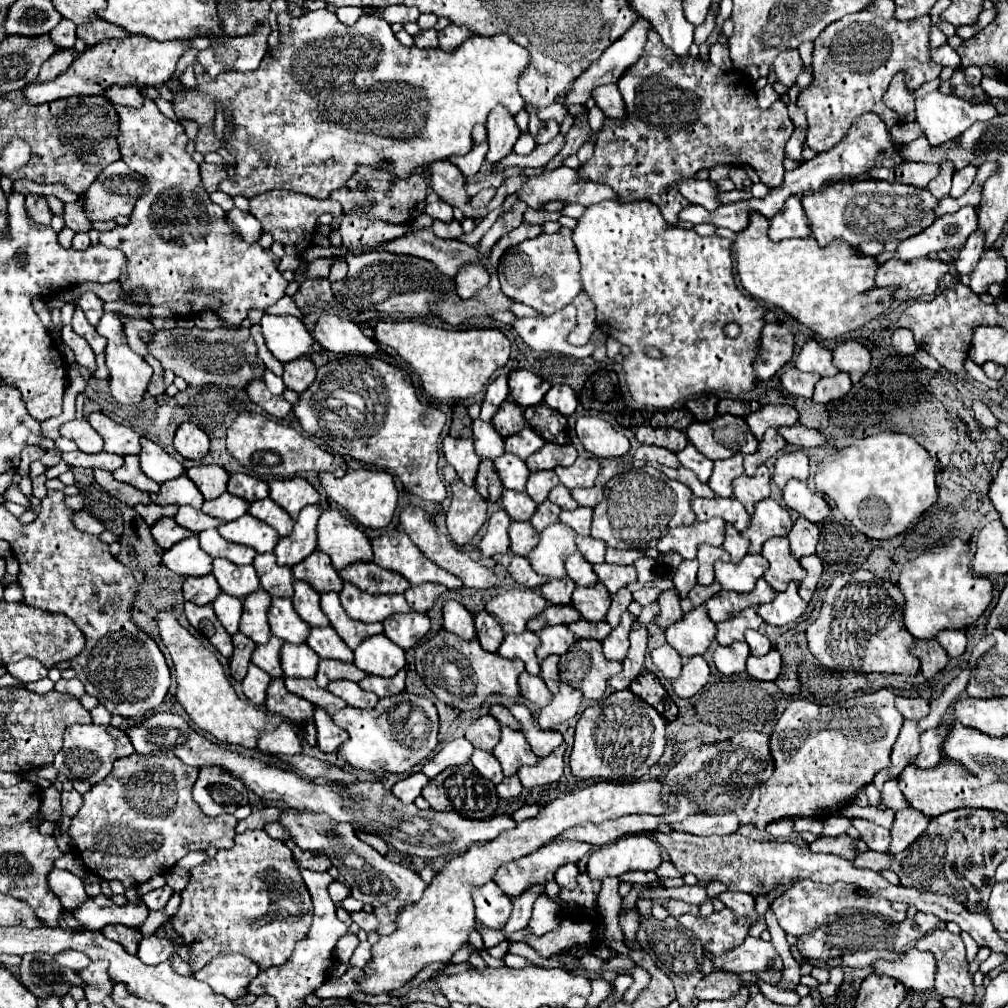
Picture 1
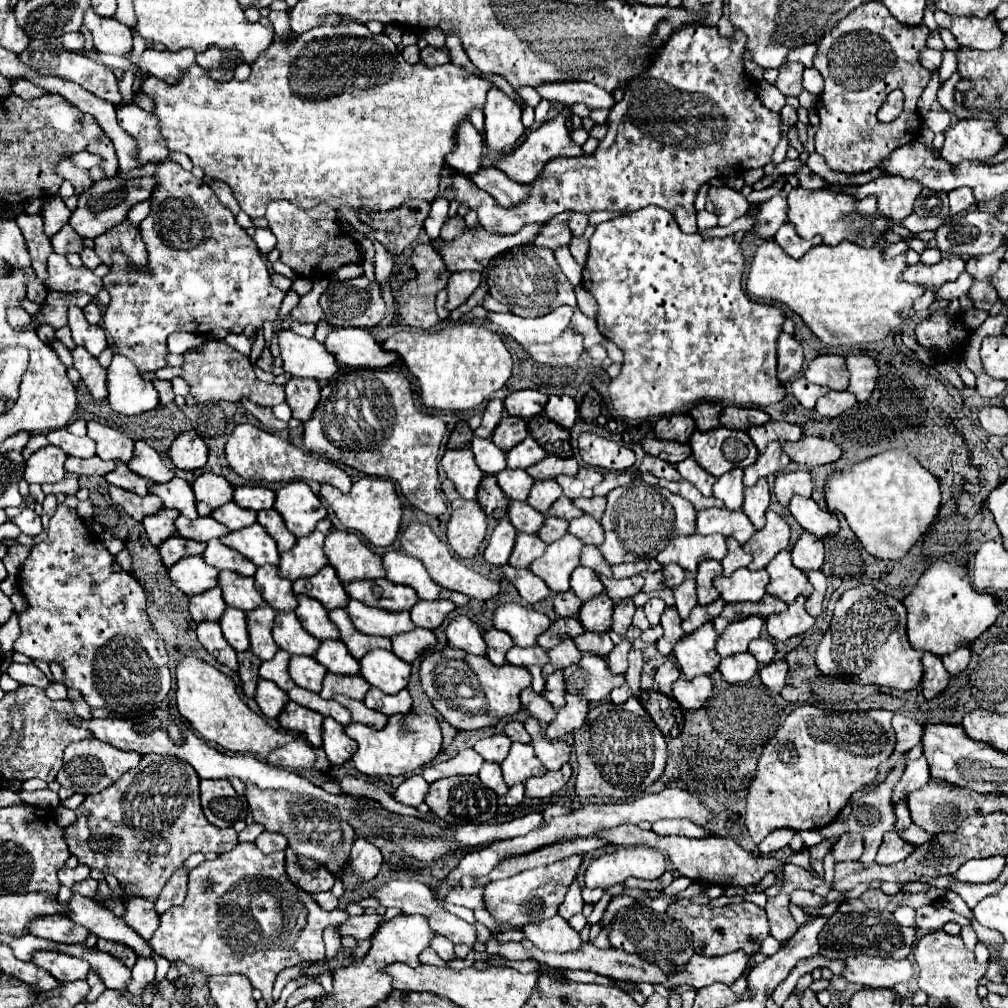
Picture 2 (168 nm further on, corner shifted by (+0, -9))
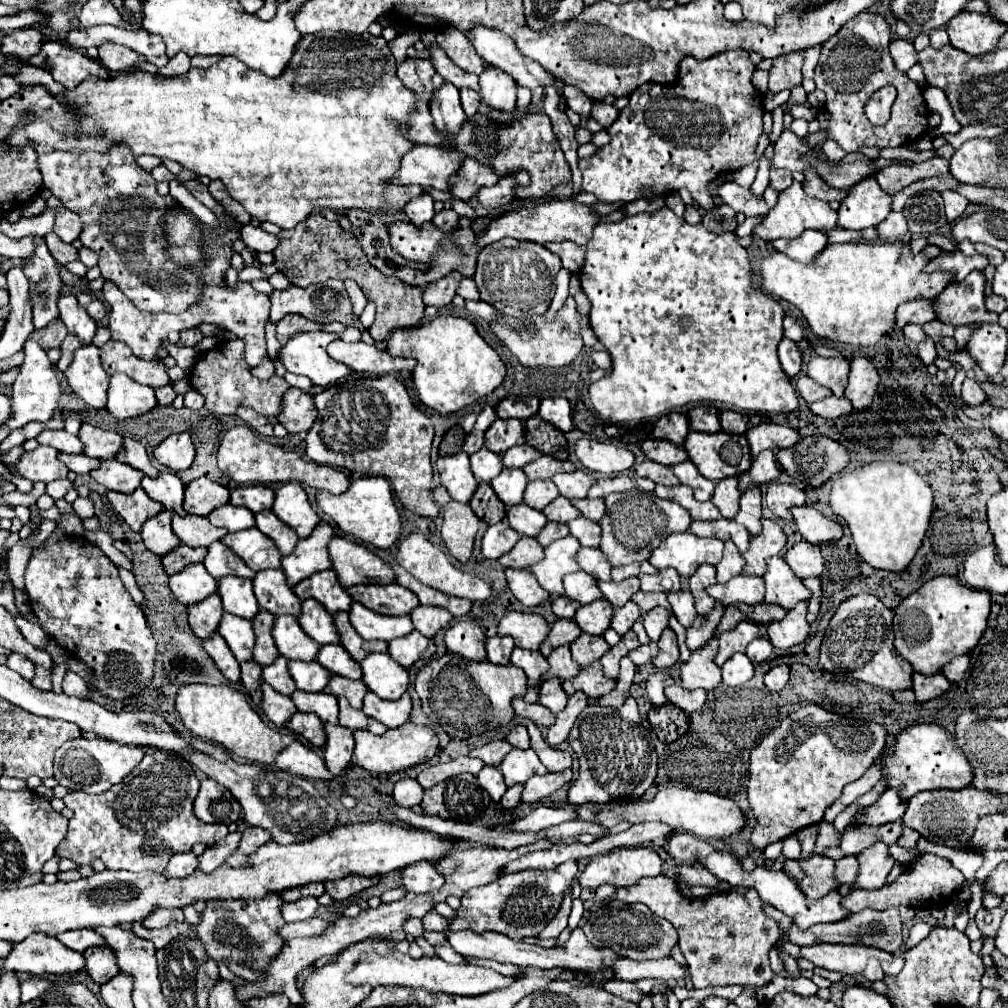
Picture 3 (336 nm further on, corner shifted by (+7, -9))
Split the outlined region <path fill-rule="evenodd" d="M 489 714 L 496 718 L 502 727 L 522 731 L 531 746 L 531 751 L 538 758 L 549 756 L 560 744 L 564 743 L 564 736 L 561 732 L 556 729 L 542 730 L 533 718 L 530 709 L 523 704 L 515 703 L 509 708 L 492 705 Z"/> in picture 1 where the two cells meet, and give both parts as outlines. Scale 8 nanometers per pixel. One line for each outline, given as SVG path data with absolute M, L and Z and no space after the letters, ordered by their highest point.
M515 703L508 710L511 711L511 714L514 714L515 719L521 724L523 735L529 742L531 751L538 758L549 756L560 744L564 743L564 736L556 729L542 730L527 706Z
M492 705L489 714L496 718L497 722L499 722L502 727L509 727L522 731L522 726L519 721L515 719L514 714L511 714L511 711L505 708L505 706Z

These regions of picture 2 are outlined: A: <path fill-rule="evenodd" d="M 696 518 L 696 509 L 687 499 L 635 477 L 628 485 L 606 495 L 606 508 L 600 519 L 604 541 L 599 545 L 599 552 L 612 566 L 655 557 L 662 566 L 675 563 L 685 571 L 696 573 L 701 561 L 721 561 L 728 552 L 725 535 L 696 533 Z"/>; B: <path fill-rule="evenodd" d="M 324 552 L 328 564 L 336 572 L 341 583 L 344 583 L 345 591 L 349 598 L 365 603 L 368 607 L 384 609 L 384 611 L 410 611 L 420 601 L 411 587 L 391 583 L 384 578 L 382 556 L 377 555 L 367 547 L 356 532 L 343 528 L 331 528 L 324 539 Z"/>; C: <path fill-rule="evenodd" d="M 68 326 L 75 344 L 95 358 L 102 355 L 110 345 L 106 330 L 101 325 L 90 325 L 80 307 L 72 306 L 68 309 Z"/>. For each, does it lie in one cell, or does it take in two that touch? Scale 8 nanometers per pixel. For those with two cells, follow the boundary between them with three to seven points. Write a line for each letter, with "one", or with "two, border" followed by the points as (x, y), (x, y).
A: two, border (695, 533), (676, 536), (656, 557)
B: two, border (383, 578), (362, 578), (344, 583)
C: one

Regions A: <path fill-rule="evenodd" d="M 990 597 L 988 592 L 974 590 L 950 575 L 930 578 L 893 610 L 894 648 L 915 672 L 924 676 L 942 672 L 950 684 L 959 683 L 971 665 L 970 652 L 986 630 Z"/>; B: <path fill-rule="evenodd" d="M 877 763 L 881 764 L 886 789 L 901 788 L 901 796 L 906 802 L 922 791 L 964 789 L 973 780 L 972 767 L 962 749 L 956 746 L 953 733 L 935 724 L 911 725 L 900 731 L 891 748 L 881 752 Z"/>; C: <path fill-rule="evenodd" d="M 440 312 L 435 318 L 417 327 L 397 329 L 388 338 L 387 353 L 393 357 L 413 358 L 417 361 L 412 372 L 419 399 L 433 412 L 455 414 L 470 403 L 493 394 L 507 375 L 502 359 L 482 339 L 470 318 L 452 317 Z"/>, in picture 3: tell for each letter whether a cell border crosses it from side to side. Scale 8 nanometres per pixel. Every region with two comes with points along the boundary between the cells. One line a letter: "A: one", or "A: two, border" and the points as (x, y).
A: two, border (968, 654), (955, 656), (941, 668), (942, 671)
B: one
C: one

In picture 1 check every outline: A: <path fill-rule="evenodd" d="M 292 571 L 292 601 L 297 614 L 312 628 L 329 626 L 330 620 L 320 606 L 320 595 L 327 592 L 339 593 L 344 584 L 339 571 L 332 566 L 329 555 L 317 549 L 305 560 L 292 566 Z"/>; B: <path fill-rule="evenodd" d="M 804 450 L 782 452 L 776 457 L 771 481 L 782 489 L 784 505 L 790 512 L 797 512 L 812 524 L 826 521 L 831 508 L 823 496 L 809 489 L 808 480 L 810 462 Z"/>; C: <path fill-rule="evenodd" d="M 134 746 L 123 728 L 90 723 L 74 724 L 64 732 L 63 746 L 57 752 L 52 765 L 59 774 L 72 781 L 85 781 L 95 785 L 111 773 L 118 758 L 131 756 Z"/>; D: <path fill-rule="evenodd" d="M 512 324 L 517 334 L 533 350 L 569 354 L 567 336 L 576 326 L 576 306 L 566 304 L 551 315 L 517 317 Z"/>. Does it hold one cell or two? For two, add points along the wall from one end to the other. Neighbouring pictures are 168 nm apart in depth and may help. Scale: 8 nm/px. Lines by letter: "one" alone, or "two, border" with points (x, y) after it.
A: two, border (294, 579), (305, 581), (319, 595)
B: two, border (805, 482), (792, 478), (785, 484), (783, 489)
C: one
D: one

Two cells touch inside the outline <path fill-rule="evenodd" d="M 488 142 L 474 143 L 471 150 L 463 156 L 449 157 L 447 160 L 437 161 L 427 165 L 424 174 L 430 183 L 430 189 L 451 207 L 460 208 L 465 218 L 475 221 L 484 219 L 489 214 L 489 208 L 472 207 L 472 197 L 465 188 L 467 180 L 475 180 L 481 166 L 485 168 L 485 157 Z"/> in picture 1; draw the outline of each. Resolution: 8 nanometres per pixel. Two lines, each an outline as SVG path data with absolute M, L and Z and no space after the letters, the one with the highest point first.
M488 142L474 143L471 150L463 156L454 156L449 157L449 162L454 164L456 168L459 168L459 171L464 176L466 180L475 180L477 178L477 172L481 166L485 168L485 157L488 151Z
M449 159L427 165L424 174L431 186L429 190L439 194L451 207L460 208L465 218L475 221L478 218L484 219L489 214L487 206L472 207L472 197L465 188L467 180Z

